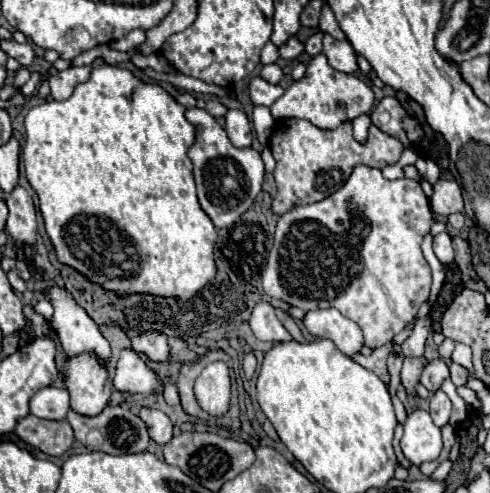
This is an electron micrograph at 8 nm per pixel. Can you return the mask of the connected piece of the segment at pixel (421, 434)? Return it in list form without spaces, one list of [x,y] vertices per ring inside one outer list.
[[[414,410],[408,414],[404,422],[404,436],[402,436],[402,452],[404,456],[420,466],[422,462],[436,460],[442,450],[442,434],[440,428],[434,426],[430,414],[426,410]]]

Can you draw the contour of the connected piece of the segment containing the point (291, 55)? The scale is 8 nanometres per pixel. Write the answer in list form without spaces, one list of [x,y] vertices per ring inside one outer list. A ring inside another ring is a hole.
[[[292,36],[286,44],[282,44],[280,48],[280,56],[286,58],[286,60],[294,60],[298,58],[302,52],[304,52],[304,42],[298,38],[298,36]]]

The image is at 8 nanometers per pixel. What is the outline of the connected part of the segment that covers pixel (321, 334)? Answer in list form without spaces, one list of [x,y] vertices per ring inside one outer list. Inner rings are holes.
[[[336,308],[308,312],[304,316],[304,326],[312,336],[332,340],[336,348],[346,356],[356,354],[364,344],[360,326],[350,318],[342,316]]]

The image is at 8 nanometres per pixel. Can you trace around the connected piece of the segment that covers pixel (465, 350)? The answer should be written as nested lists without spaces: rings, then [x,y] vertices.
[[[456,344],[454,348],[454,354],[452,354],[452,362],[464,366],[470,374],[474,374],[474,366],[472,366],[472,352],[470,352],[470,346],[466,344]]]

